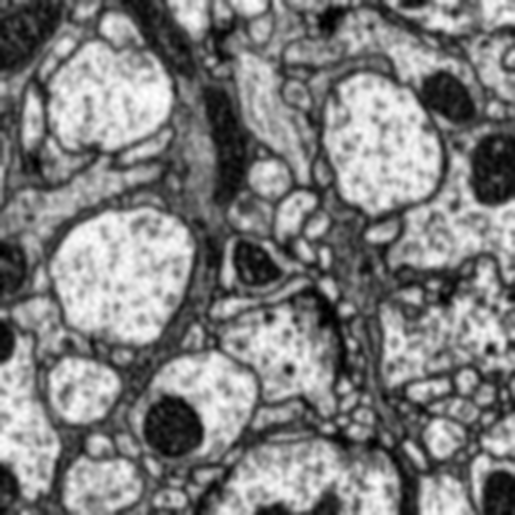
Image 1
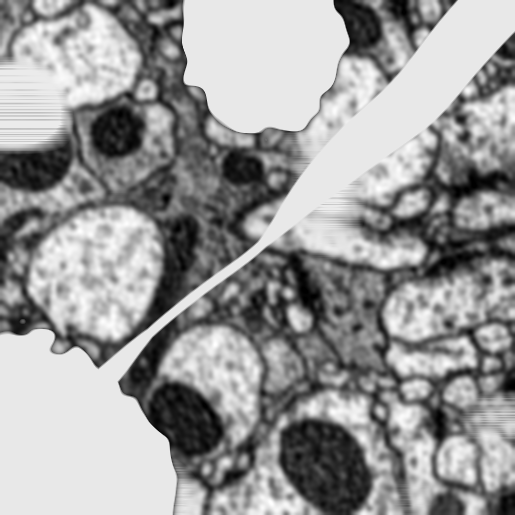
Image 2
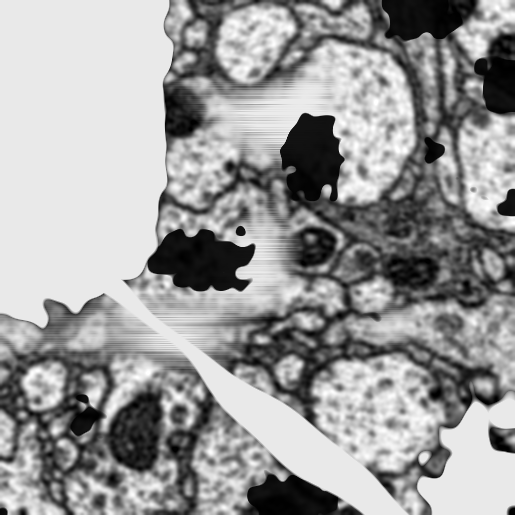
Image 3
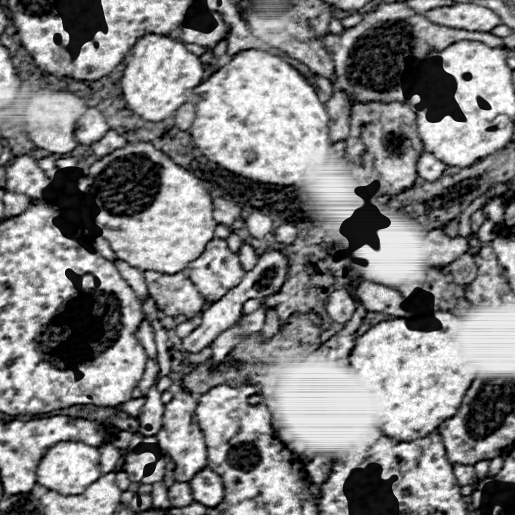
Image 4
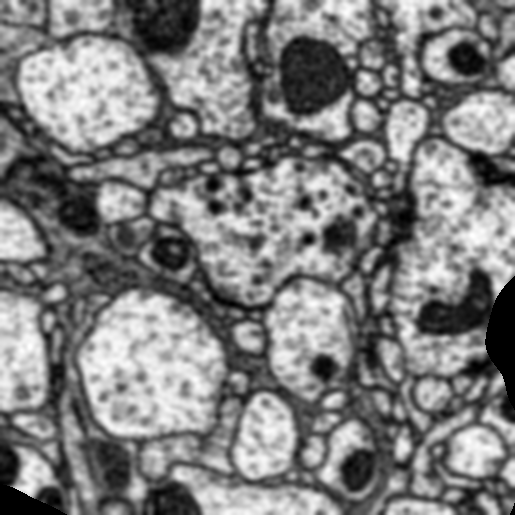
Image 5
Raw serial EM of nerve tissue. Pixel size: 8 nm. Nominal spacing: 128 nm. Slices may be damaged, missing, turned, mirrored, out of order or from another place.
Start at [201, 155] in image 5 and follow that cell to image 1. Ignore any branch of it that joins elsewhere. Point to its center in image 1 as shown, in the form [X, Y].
[259, 73]

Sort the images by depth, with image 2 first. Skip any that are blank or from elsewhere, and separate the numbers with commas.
2, 4, 1, 3, 5

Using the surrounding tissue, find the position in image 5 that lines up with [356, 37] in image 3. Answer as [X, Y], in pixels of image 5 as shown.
[165, 445]

